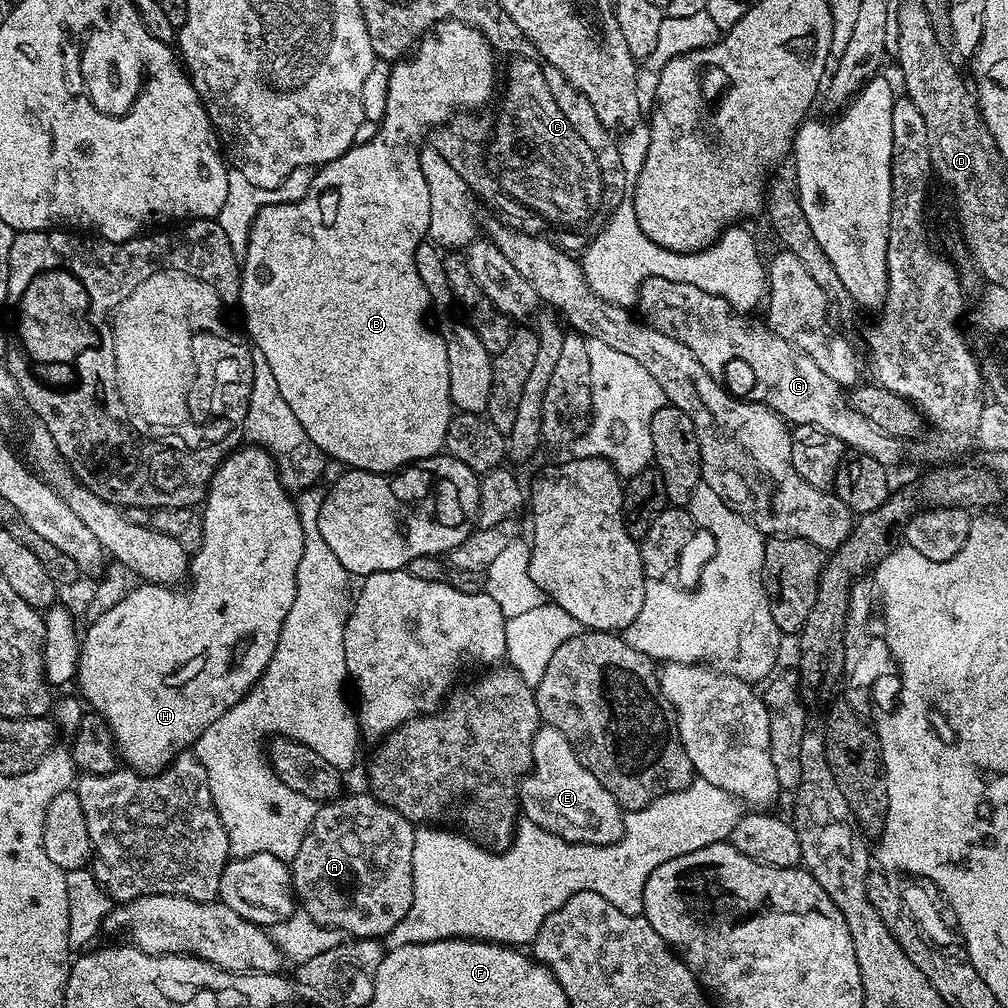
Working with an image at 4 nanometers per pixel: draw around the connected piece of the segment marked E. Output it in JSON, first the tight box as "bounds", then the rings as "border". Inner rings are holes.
{"bounds":[518,726,625,844],"border":[[[540,726],[537,727],[530,741],[530,747],[532,747],[532,752],[530,748],[530,771],[518,784],[518,804],[522,809],[523,819],[542,826],[548,832],[558,834],[563,840],[568,840],[572,844],[613,844],[618,842],[624,836],[625,813],[618,801],[604,789],[602,782],[598,782],[598,778],[594,778],[592,771],[576,759],[572,744],[566,737],[556,728]]]}

